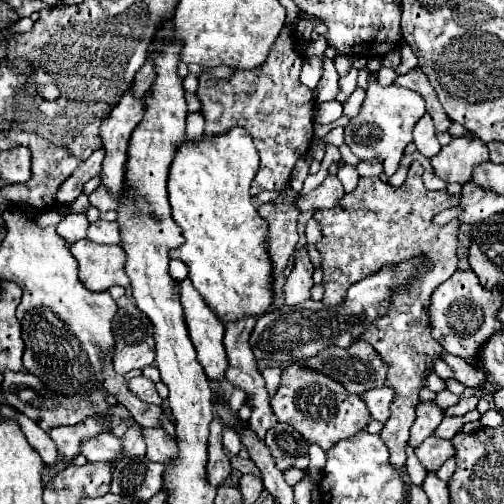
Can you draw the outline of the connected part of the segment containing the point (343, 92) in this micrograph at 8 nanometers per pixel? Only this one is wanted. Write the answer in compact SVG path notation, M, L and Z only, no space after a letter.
M350 68L350 72L344 78L340 78L340 82L338 82L340 92L338 92L336 98L350 98L350 94L356 88L356 76L358 76L358 70L356 68Z

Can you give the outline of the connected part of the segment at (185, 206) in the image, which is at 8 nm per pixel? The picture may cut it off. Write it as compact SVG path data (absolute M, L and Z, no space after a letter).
M232 128L224 136L202 138L200 142L184 142L176 150L174 162L170 166L168 196L172 218L186 238L180 248L170 252L170 258L178 258L188 266L188 278L192 280L194 288L222 322L234 322L244 316L258 318L266 314L274 302L272 260L268 254L268 224L258 216L248 192L258 166L258 152L244 128Z

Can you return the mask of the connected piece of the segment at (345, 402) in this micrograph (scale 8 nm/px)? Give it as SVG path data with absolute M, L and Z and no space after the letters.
M290 364L284 370L280 388L270 400L270 406L278 422L290 424L306 442L318 444L322 450L330 450L336 442L364 430L370 420L370 412L358 394L346 392L342 384L320 372L310 372L302 364Z

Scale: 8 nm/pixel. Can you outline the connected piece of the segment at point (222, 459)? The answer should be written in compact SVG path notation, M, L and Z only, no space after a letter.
M214 418L210 424L210 442L208 442L208 482L212 486L220 486L232 472L230 460L226 456L226 450L222 446L222 428L224 424Z

